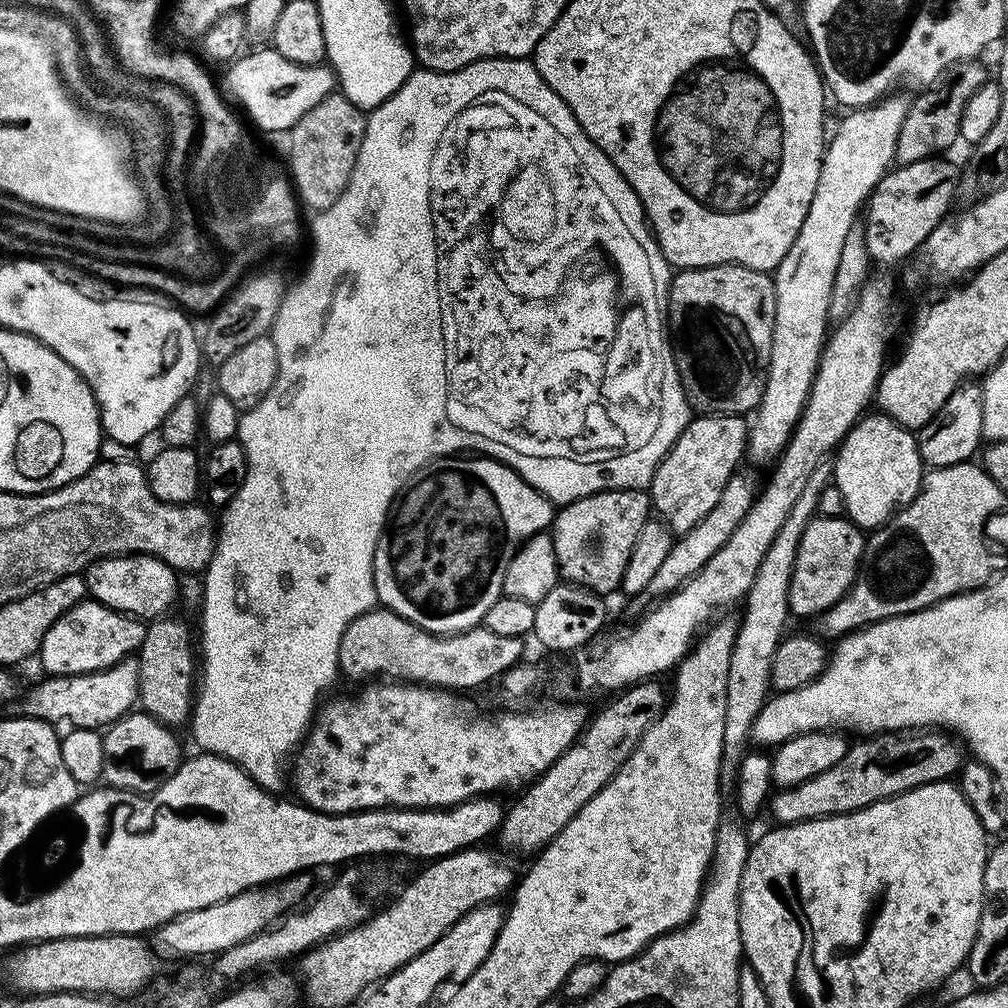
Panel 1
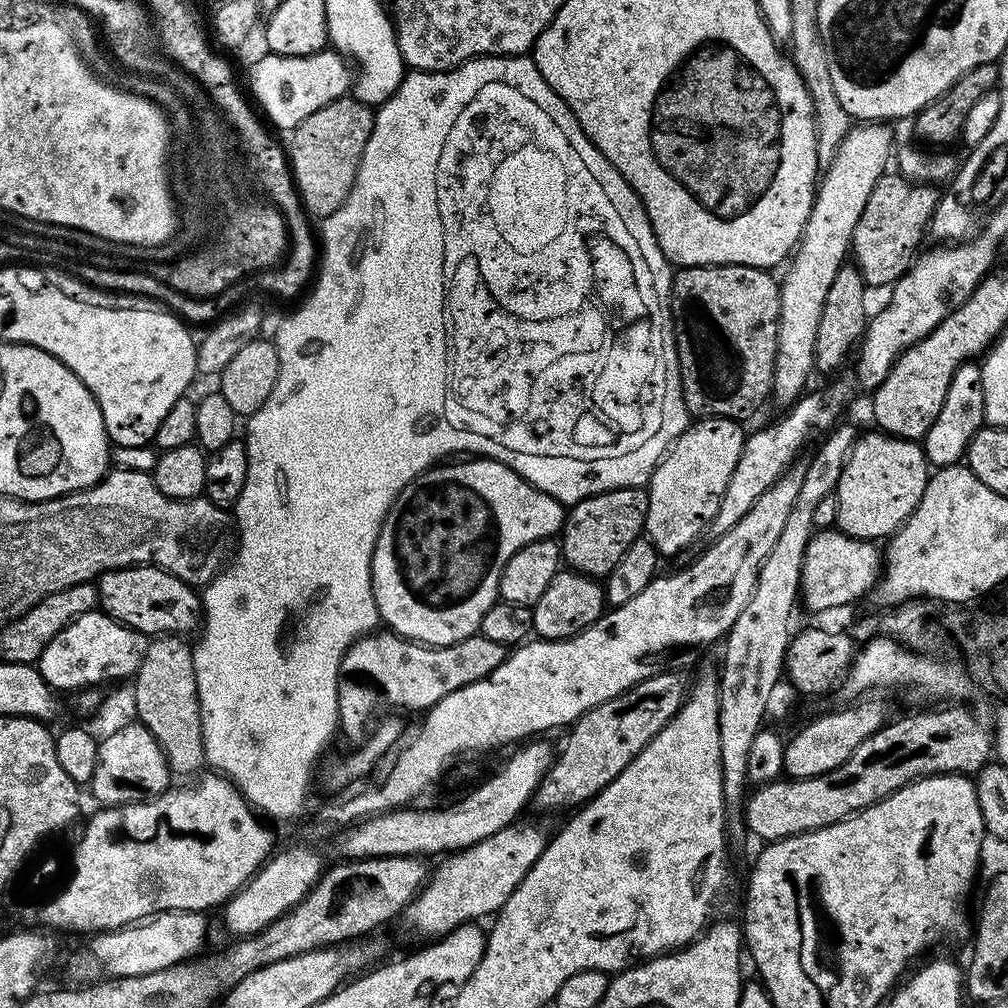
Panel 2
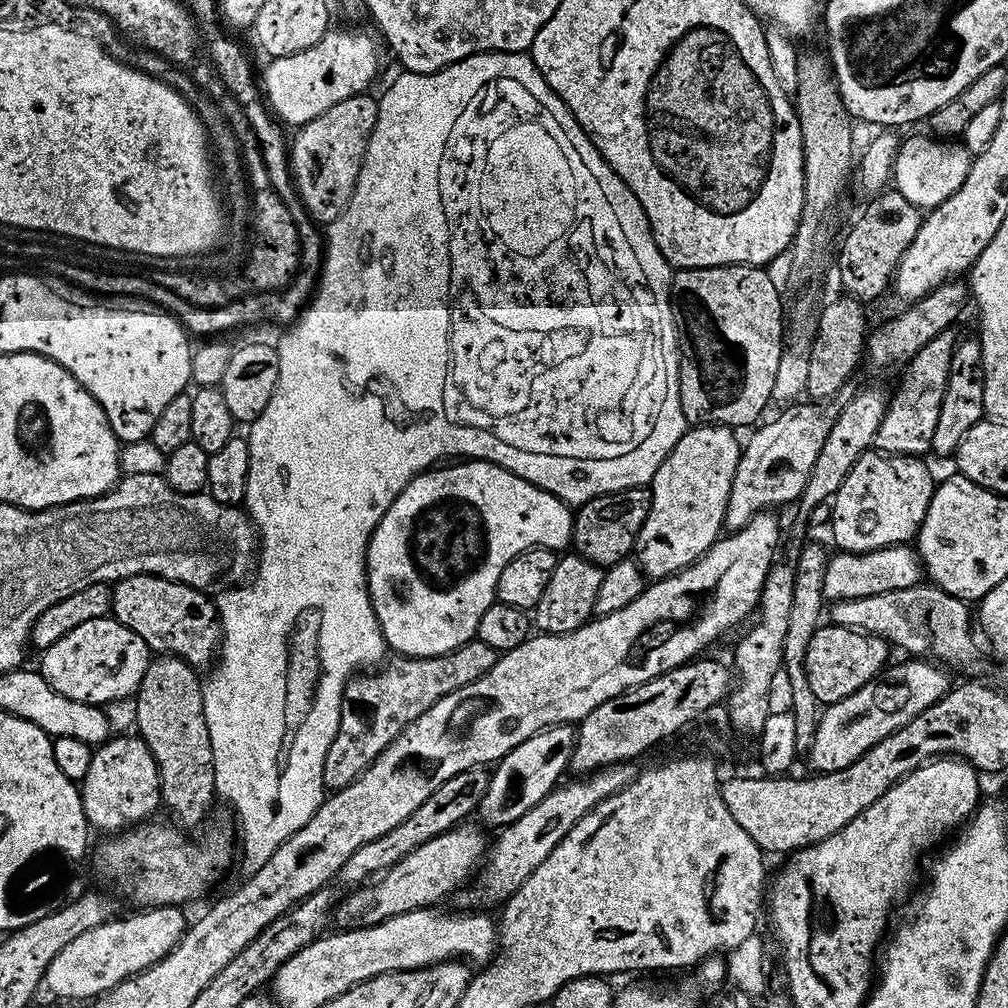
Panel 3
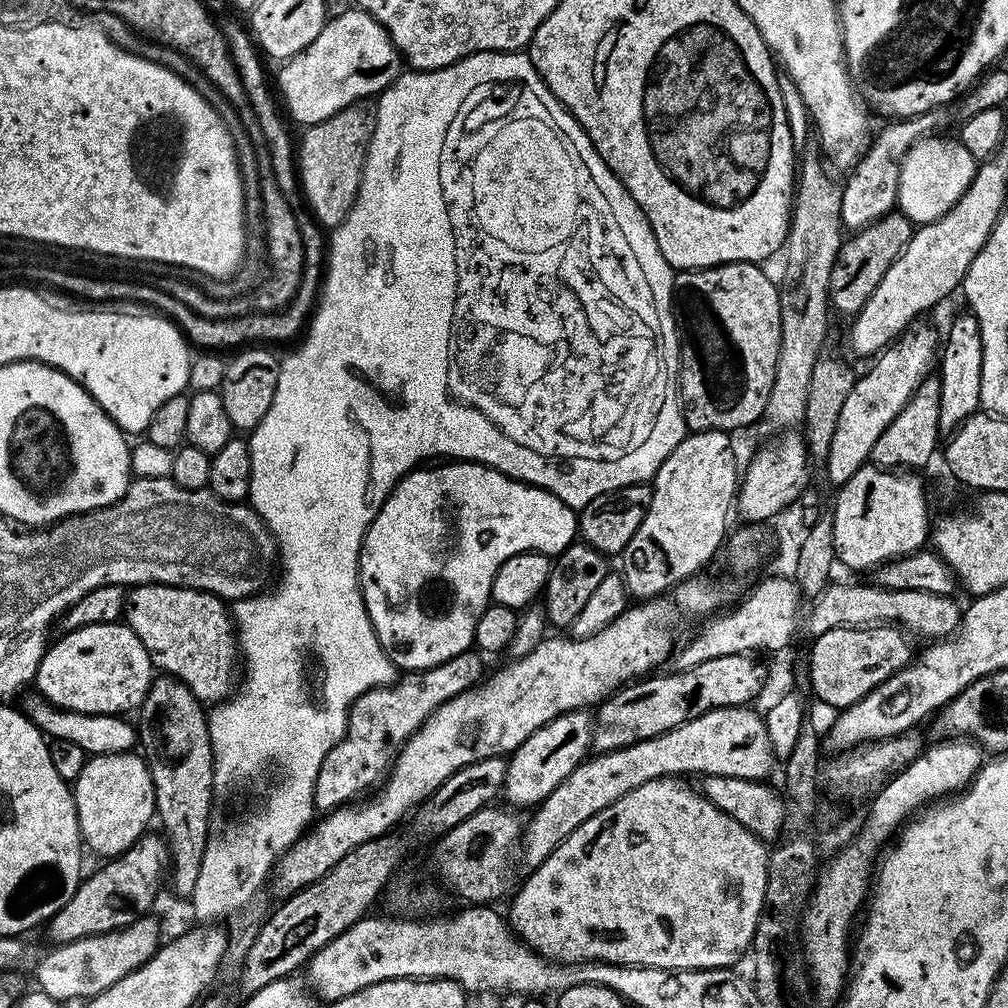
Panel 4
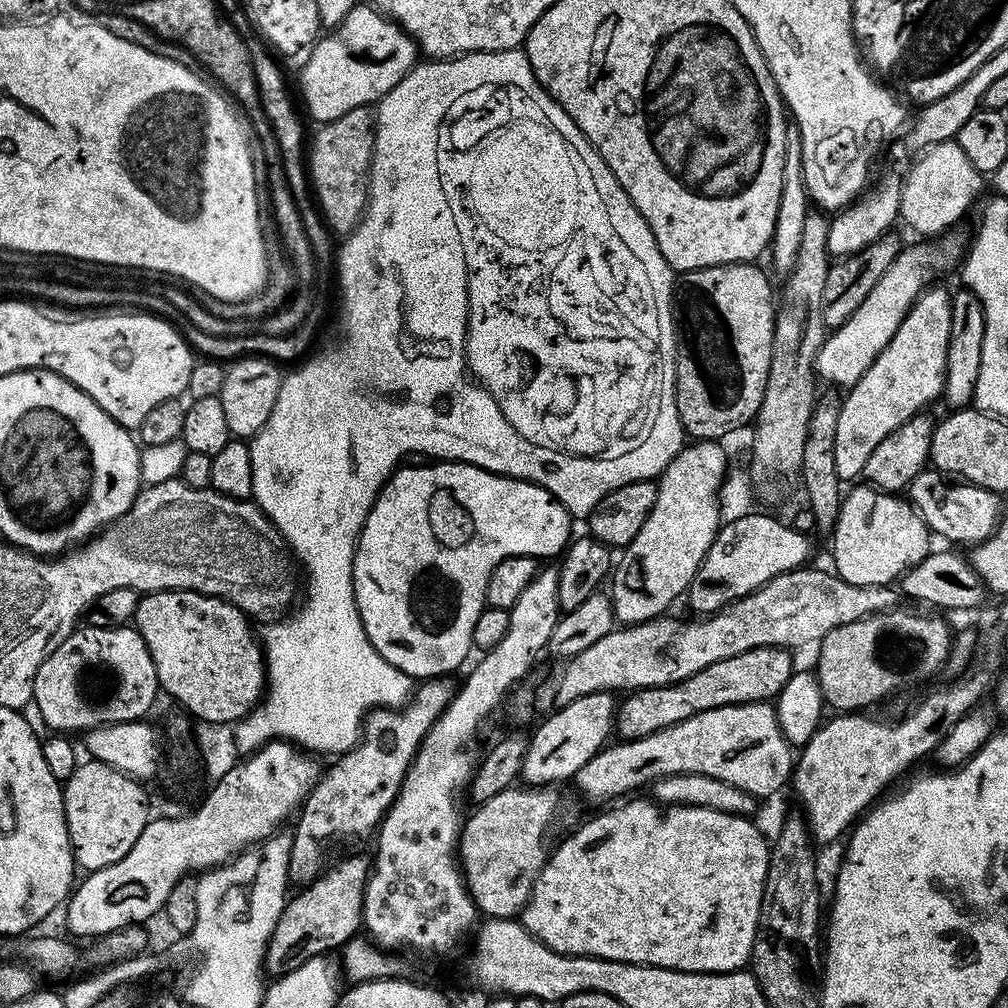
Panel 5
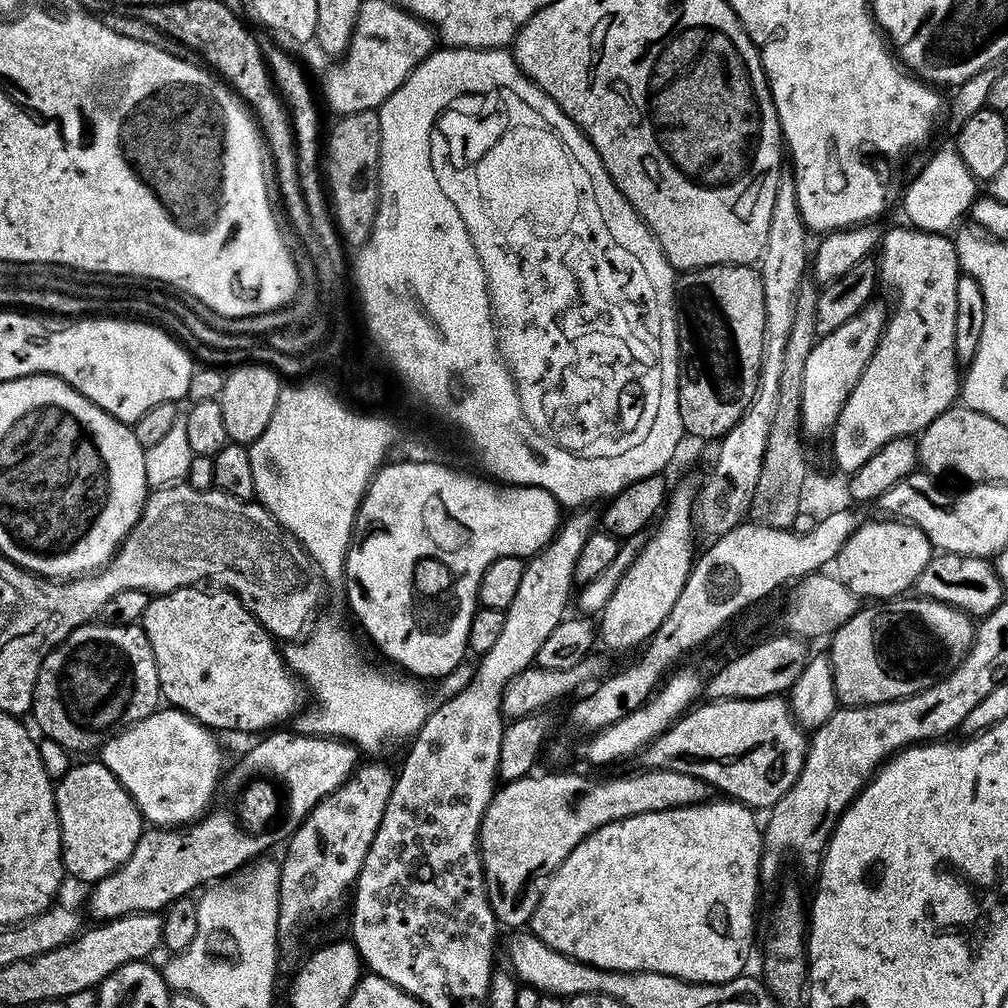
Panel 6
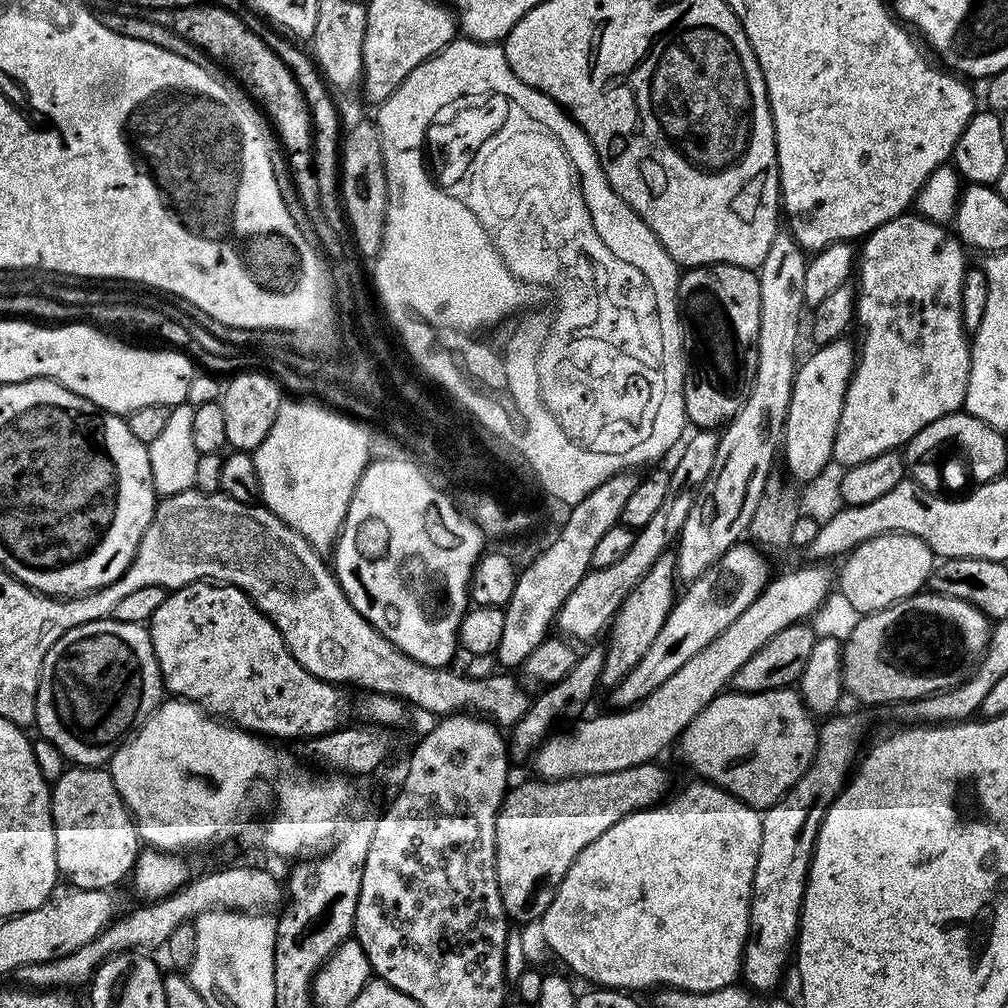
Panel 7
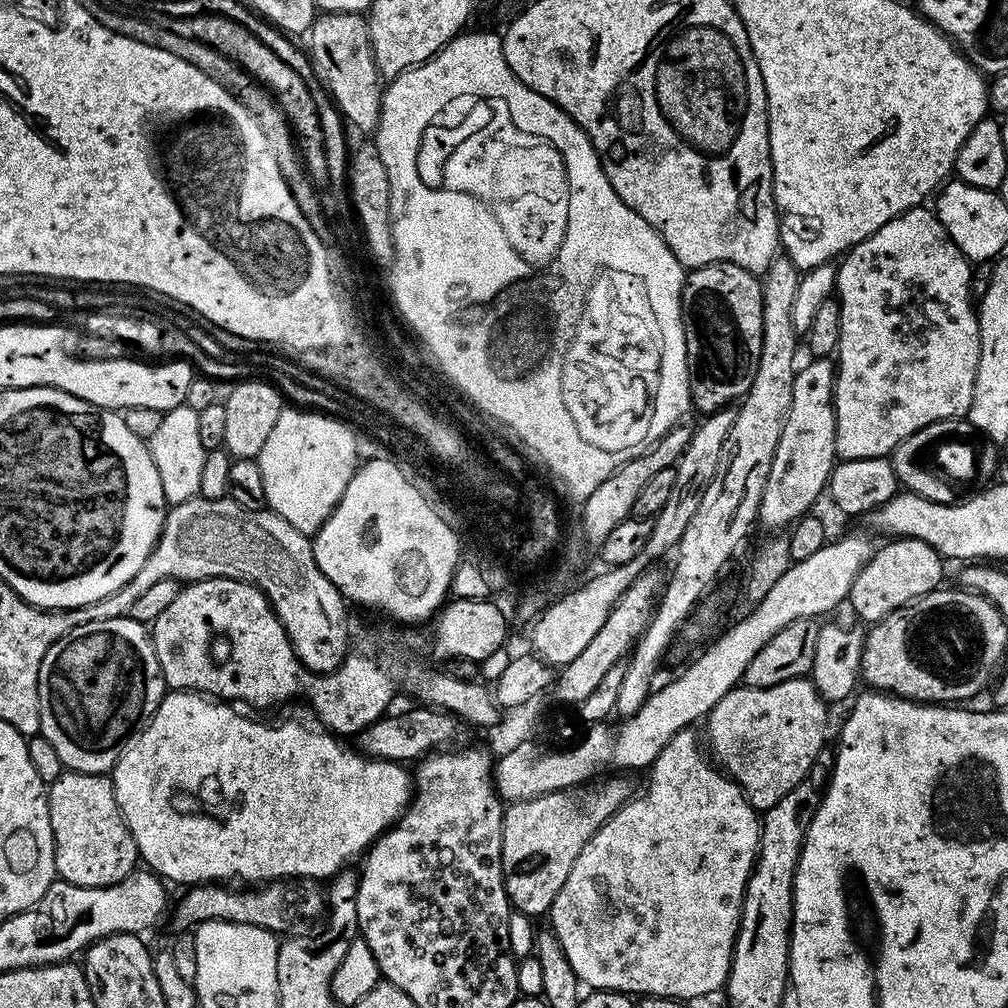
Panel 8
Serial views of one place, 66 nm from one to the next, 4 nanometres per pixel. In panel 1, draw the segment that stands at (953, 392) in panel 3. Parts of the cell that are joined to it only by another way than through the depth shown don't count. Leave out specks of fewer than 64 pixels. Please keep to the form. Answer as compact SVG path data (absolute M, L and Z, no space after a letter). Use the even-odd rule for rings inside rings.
M965 382L942 402L942 410L918 429L916 445L925 469L931 470L969 463L975 457L972 455L981 451L980 440L984 439L984 390L979 383Z

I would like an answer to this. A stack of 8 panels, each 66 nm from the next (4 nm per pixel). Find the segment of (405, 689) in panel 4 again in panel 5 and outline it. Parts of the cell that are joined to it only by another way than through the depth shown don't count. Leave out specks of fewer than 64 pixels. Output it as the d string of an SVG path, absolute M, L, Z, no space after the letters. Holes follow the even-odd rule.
M433 678L423 681L413 691L407 704L401 708L373 708L364 717L360 741L349 752L337 755L332 765L323 769L320 779L313 786L311 792L304 799L304 803L298 812L295 821L296 832L291 833L292 849L290 850L290 862L288 863L288 879L293 885L305 886L312 883L325 871L324 859L328 856L328 843L331 840L344 840L347 836L364 836L368 831L379 825L388 812L388 807L396 801L396 795L400 793L400 787L404 785L404 779L420 751L420 744L424 741L424 735L432 728L432 724L446 710L454 695L451 679Z

